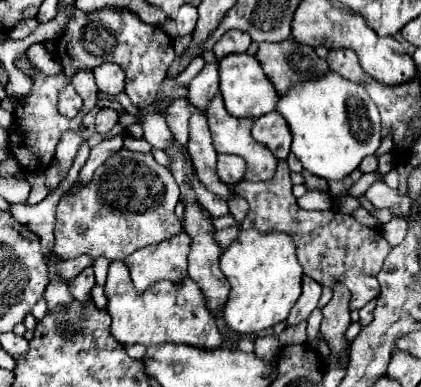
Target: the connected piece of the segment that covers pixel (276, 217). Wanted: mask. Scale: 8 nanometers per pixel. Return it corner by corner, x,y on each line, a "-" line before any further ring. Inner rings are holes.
286,160
278,162
276,176
266,182
238,182
232,188
236,194
246,198
250,210
242,222
242,228
256,230
286,230
298,244
298,262
304,268
304,274
314,278
320,286
332,288
334,284
346,284
352,292
350,310
360,310
370,300
378,298
380,284
376,280
378,272
384,266
384,258
392,246
384,240
378,228
364,228
352,216
344,216
336,210
300,210
292,194
290,168

